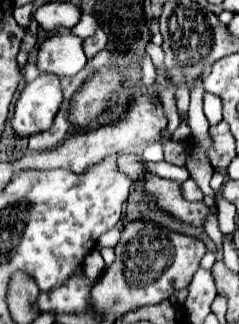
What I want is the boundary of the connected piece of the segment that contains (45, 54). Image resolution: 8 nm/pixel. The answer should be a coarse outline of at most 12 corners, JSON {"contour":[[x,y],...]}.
{"contour":[[52,36],[38,50],[38,70],[74,76],[86,64],[82,40]]}

